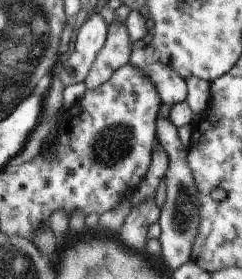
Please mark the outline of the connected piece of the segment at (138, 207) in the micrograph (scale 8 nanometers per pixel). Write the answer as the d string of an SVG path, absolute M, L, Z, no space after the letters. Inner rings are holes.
M154 198L137 202L126 215L122 228L115 236L120 236L120 242L124 246L132 250L142 250L147 241L147 226L157 220L160 211Z

